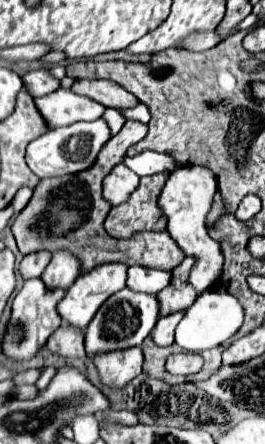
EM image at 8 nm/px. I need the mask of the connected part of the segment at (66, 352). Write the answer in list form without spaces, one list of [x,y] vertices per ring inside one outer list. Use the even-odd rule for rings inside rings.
[[[62,325],[60,329],[56,329],[48,343],[46,343],[48,351],[50,353],[56,353],[56,355],[62,355],[62,357],[86,357],[84,353],[84,333],[74,329],[74,327],[68,327],[68,325]]]

